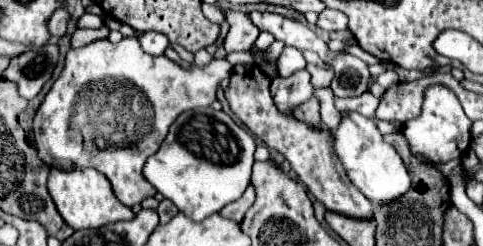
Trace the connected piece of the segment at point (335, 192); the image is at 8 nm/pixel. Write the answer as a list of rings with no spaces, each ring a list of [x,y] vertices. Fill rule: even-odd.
[[[235,66],[235,68],[233,68],[233,74],[231,74],[229,88],[225,90],[225,98],[227,98],[233,114],[235,114],[259,140],[263,140],[269,148],[275,148],[277,152],[281,152],[281,154],[291,162],[291,168],[297,172],[299,180],[303,180],[303,184],[307,184],[309,192],[311,192],[319,202],[323,202],[327,210],[339,212],[339,214],[351,216],[351,218],[371,218],[371,216],[373,216],[375,204],[371,204],[371,202],[351,184],[351,180],[349,180],[347,174],[343,172],[343,166],[341,166],[339,158],[335,156],[335,152],[333,152],[333,148],[331,148],[331,132],[327,132],[327,130],[313,130],[313,128],[309,128],[305,122],[295,120],[293,116],[283,116],[283,114],[275,108],[273,98],[271,98],[271,94],[269,94],[269,78],[267,78],[257,66]]]

